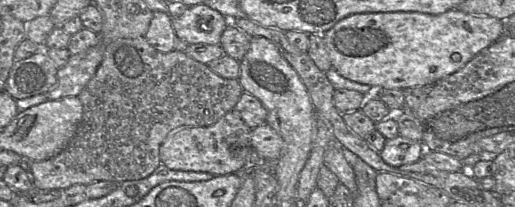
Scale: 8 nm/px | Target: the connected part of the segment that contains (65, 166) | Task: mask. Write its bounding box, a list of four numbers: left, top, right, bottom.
[28,37,244,190]

